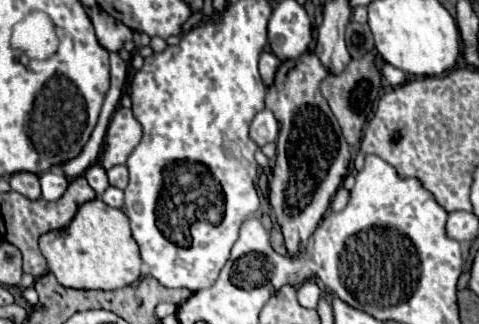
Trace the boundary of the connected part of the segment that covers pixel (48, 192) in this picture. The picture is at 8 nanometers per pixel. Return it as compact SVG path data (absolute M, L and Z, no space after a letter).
M55 170L43 172L39 176L39 184L41 184L41 196L45 200L59 200L63 196L65 188L69 186L67 178L61 172L55 172Z

